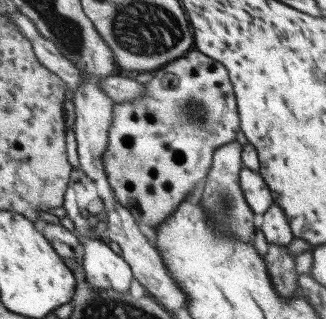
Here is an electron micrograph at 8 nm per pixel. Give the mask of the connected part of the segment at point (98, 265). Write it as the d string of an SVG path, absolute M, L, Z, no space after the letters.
M58 216L59 223L80 242L84 269L84 279L93 289L110 289L116 292L128 292L132 282L132 273L128 264L116 255L100 238L92 239L89 235L76 232L72 221L66 216Z

